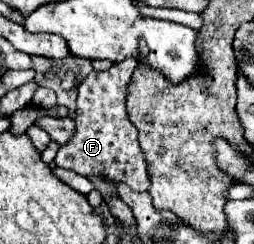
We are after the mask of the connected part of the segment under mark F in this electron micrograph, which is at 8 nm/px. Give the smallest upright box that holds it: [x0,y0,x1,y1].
[56,58,148,192]

